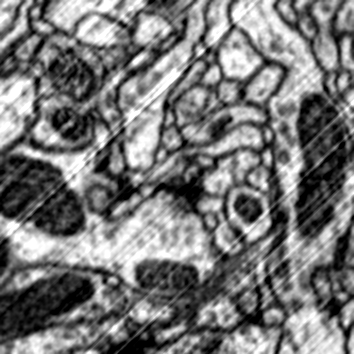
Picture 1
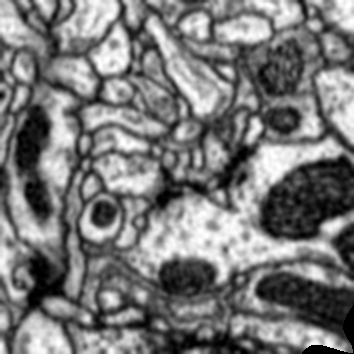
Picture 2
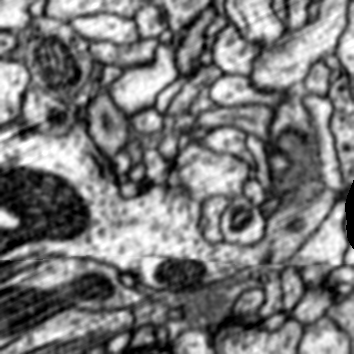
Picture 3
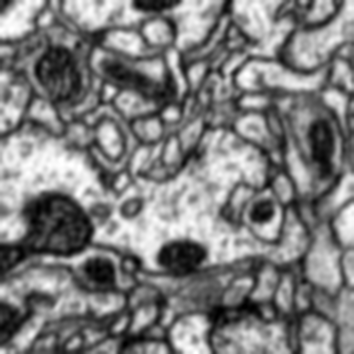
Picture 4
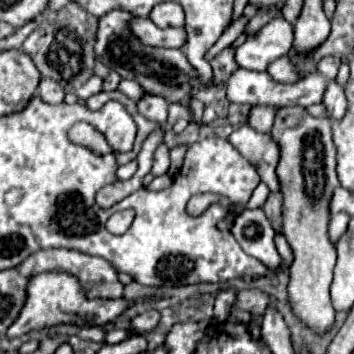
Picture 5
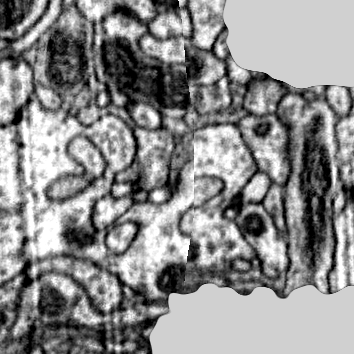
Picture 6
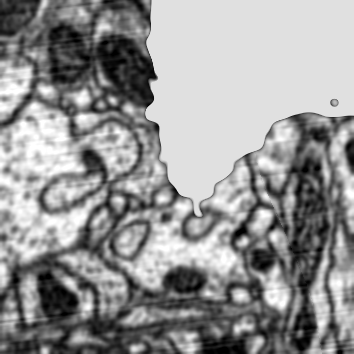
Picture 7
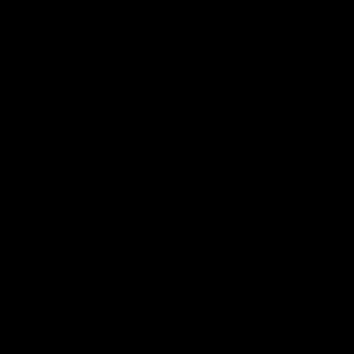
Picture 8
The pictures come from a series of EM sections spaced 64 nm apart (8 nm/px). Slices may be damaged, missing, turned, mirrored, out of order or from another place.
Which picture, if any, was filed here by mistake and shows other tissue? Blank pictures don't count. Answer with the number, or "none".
none

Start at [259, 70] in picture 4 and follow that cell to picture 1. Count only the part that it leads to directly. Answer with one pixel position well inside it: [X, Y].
[230, 92]

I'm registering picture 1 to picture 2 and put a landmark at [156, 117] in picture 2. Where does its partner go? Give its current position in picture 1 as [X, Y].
[197, 117]

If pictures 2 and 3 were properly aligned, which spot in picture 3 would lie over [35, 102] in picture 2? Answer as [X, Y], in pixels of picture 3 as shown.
[305, 102]

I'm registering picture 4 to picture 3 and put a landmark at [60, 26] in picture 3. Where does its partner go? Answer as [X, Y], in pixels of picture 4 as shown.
[64, 40]

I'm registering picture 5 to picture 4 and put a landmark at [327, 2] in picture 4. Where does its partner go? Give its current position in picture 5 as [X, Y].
[318, 16]

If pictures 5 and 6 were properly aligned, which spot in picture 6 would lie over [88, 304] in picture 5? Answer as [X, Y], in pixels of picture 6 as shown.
[88, 317]

